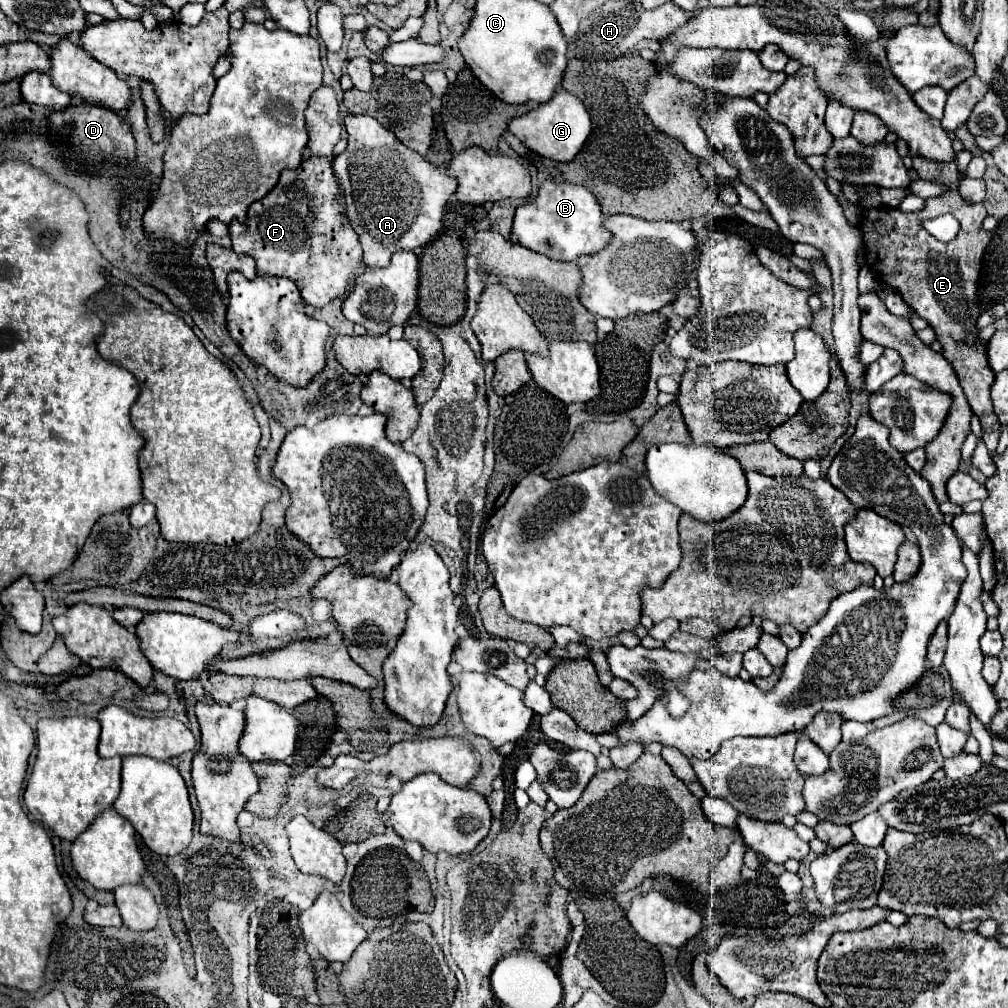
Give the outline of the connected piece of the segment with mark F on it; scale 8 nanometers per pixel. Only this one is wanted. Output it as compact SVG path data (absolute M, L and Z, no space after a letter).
M308 158L296 170L284 170L276 188L248 208L246 224L230 224L230 238L236 254L248 254L256 260L258 274L292 280L298 286L302 300L314 308L322 308L332 298L342 296L360 266L362 250L358 234L348 226L348 218L344 214L344 194L340 194L340 186L332 174L332 164L324 158Z

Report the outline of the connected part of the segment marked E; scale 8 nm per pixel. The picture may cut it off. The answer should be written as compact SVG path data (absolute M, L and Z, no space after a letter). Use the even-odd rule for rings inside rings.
M952 188L950 192L946 192L938 198L928 198L926 208L922 212L906 214L906 212L900 212L898 208L890 208L890 206L878 206L878 208L872 208L872 210L870 208L862 210L860 232L862 232L864 244L866 244L866 264L878 274L878 278L884 284L898 290L902 294L902 298L908 302L908 306L912 306L912 310L920 318L924 318L932 326L932 330L936 332L938 342L942 344L944 356L952 362L952 366L954 366L954 370L960 378L960 384L964 386L964 392L968 396L972 412L980 418L982 432L984 432L982 440L984 440L988 452L994 454L994 450L998 446L998 438L1000 438L1000 422L998 422L998 416L992 408L990 386L992 386L996 376L994 376L992 368L988 366L986 342L982 342L978 338L978 328L976 328L976 322L978 322L980 314L984 312L984 308L980 304L980 298L978 298L978 280L980 280L980 274L982 274L982 256L984 256L986 246L992 240L992 232L982 228L984 218L986 218L986 208L984 208L982 202L968 204L960 196L960 192L956 188ZM942 214L952 214L960 222L960 232L950 242L940 242L922 228L924 220L942 216Z

